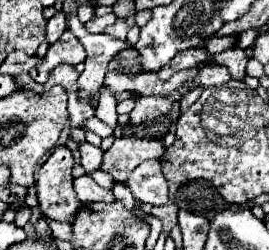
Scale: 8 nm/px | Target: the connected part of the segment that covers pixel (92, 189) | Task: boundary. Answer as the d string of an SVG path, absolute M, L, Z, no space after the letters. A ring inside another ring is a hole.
M81 175L73 181L75 195L79 195L79 201L91 203L91 201L111 201L113 193L109 189L99 187L89 175Z

